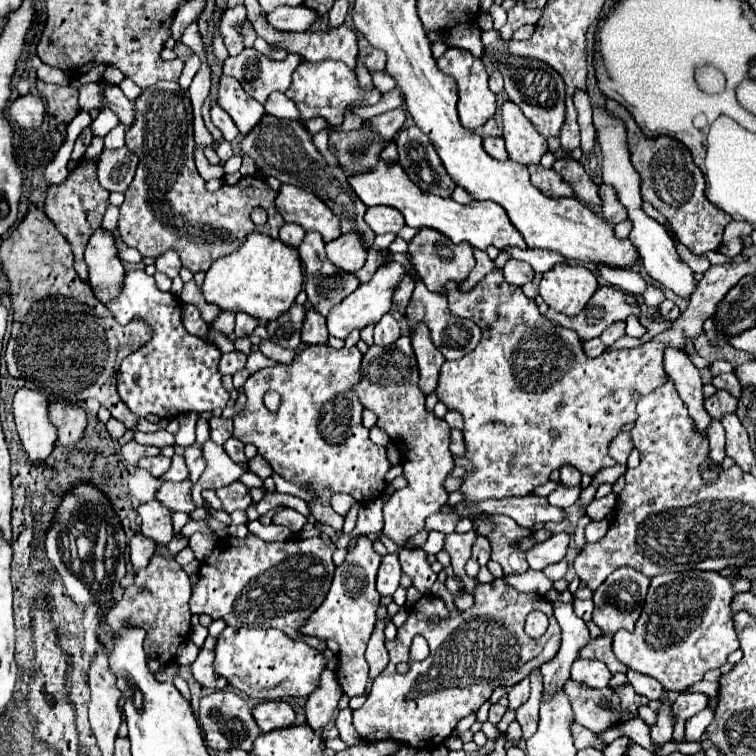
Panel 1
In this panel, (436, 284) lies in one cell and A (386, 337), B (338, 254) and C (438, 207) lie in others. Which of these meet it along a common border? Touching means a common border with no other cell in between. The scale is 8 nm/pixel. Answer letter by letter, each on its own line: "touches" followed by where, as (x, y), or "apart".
A: apart
B: apart
C: touches (447, 237)

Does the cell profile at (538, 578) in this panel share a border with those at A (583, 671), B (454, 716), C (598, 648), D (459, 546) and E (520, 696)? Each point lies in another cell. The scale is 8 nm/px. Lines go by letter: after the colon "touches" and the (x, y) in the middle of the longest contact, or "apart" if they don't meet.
A: apart
B: touches (521, 591)
C: apart
D: apart
E: apart

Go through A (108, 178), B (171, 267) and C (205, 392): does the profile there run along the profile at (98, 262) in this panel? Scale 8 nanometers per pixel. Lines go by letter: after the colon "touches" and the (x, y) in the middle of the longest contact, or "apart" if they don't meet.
A: apart
B: apart
C: touches (119, 289)

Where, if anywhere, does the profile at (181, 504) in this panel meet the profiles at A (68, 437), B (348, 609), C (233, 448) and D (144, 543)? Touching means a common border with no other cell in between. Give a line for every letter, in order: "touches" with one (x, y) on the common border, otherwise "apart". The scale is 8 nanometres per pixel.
A: apart
B: apart
C: apart
D: apart

